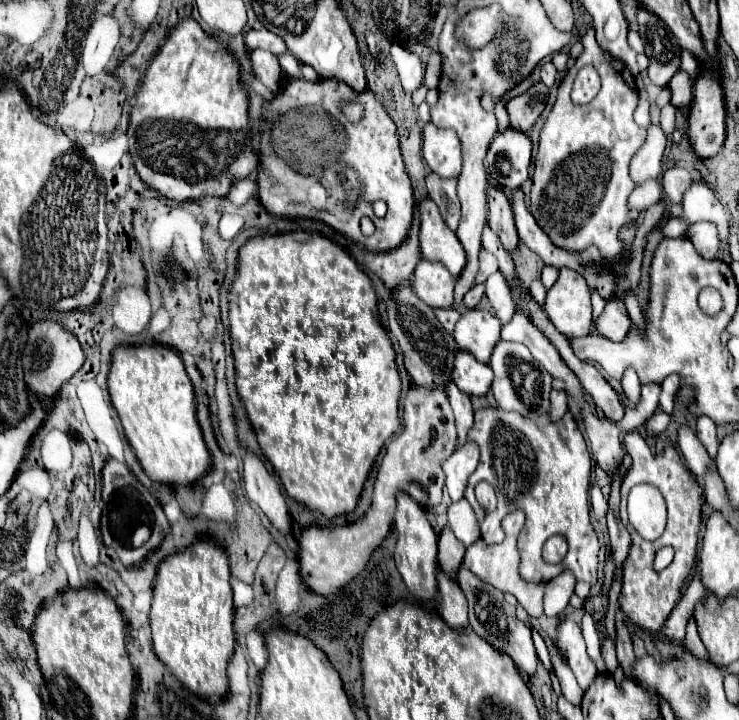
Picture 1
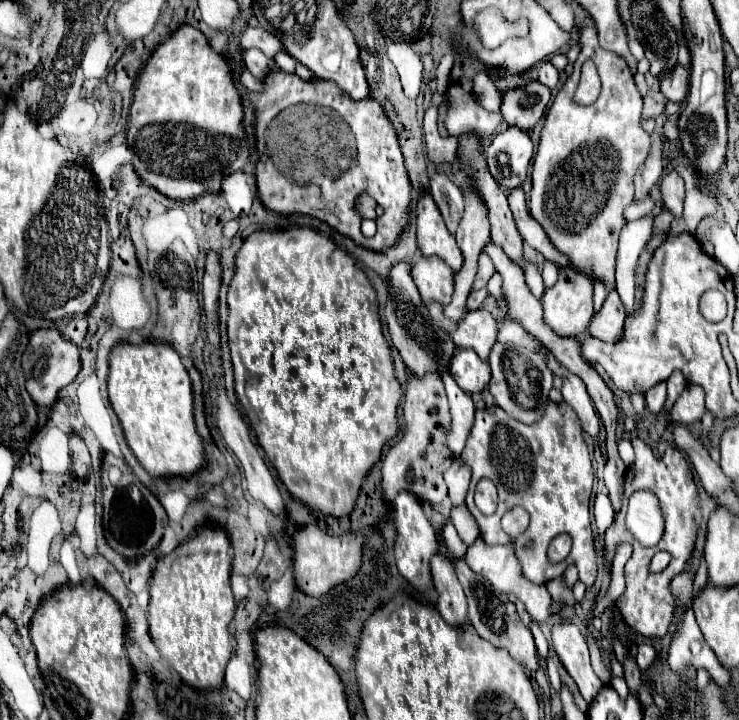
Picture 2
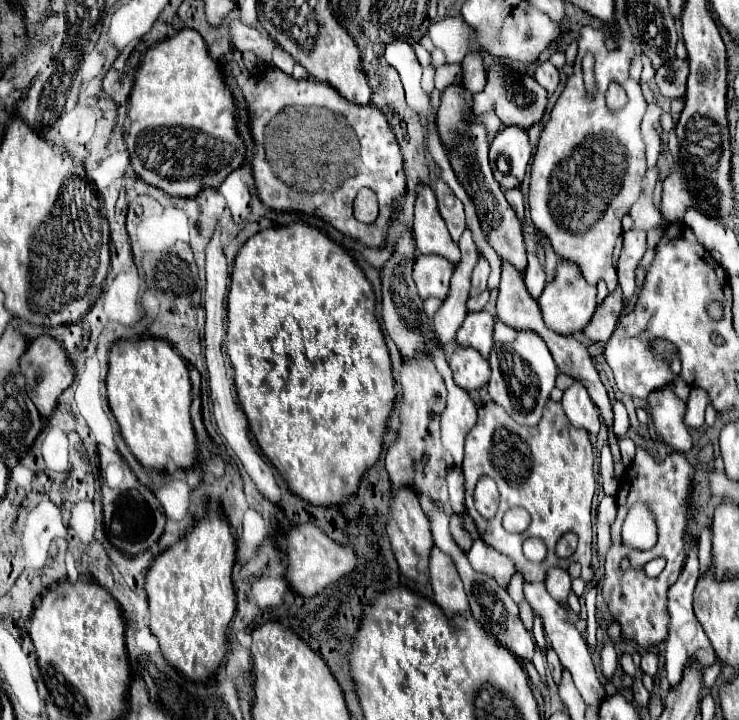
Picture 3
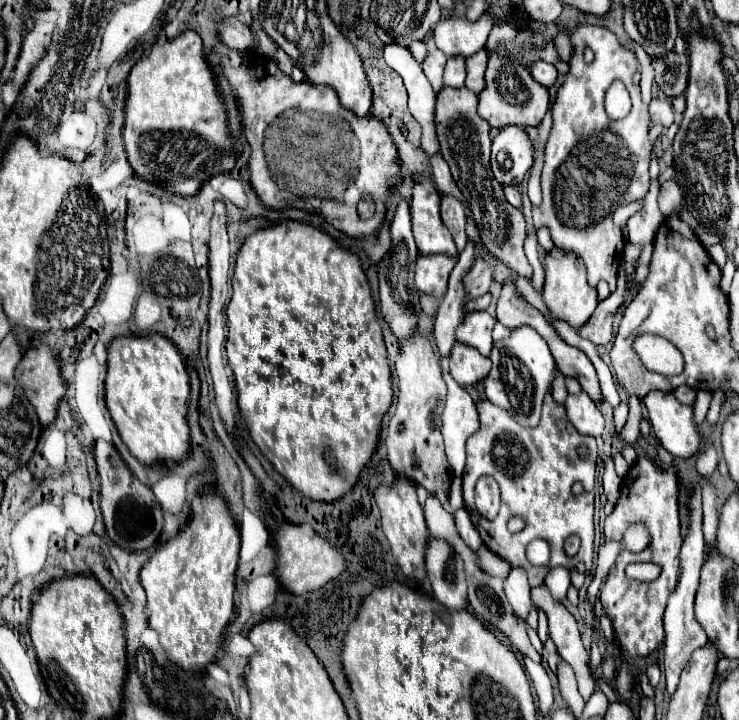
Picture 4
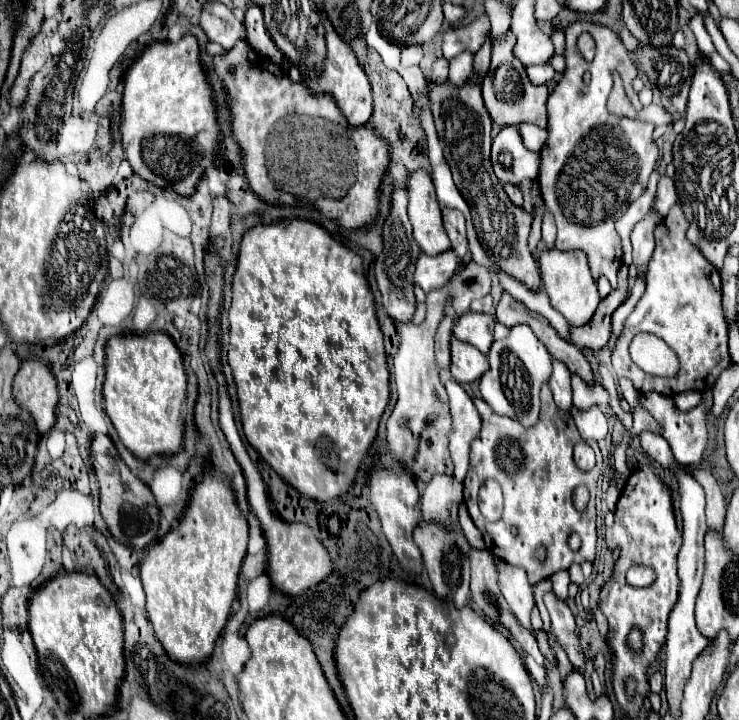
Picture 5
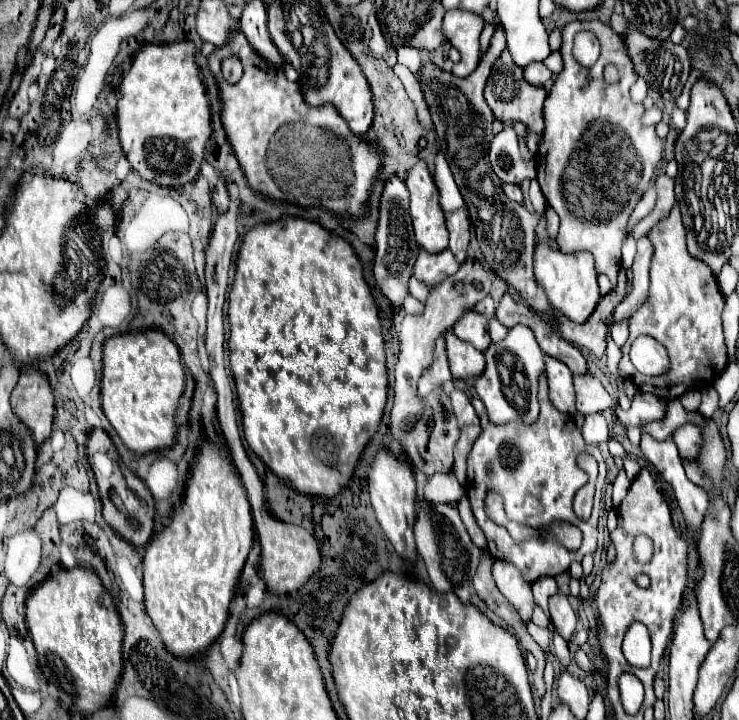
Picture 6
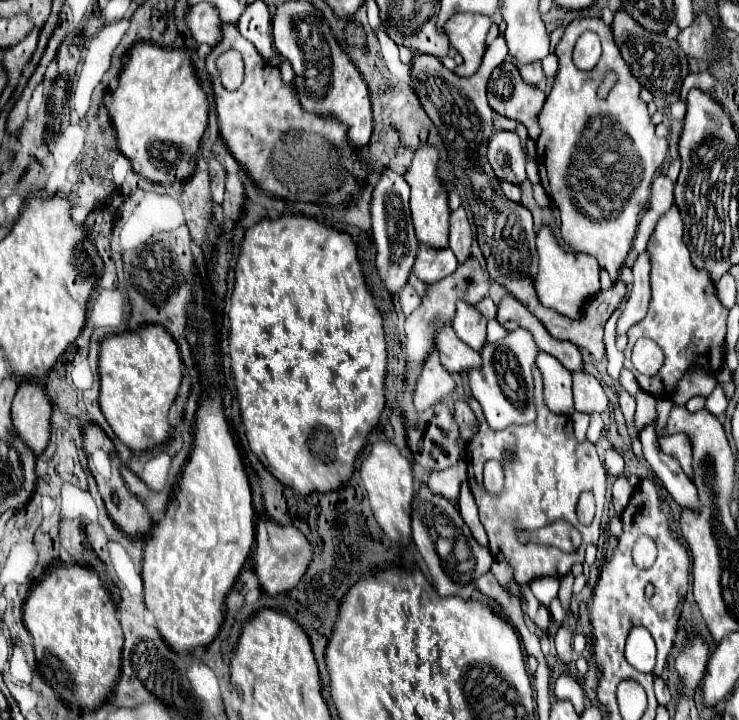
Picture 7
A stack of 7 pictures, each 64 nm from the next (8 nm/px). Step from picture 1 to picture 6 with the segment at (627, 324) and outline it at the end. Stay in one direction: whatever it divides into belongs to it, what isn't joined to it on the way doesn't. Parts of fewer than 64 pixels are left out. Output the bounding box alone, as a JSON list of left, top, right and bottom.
[554,270,626,358]

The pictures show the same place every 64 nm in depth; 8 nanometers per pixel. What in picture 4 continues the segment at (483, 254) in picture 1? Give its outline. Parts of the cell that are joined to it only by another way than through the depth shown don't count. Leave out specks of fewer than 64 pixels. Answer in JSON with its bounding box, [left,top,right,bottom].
[464,258,492,296]

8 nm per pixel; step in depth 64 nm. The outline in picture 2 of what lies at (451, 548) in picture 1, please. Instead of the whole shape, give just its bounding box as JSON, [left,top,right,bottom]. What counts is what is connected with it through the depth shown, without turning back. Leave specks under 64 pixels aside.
[442,522,468,560]

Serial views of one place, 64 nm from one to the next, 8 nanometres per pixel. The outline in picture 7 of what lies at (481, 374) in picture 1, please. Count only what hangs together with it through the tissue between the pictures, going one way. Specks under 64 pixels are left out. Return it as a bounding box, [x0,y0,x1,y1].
[434,324,482,374]

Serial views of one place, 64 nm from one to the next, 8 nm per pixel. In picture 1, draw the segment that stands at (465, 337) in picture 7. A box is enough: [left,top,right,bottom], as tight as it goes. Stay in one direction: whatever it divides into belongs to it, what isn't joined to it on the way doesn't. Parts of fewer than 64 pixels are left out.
[454,310,500,364]

